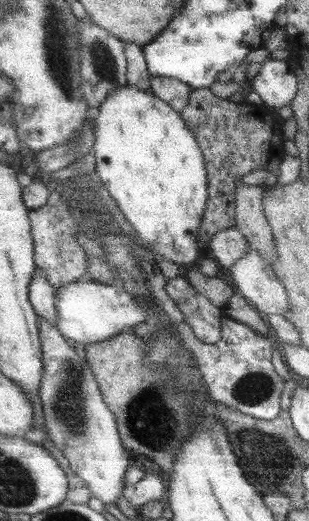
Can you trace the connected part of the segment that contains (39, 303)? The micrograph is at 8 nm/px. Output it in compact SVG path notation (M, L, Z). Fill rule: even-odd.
M37 268L29 284L30 300L39 317L48 319L54 326L58 325L58 311L55 305L56 287L46 277L41 268Z

